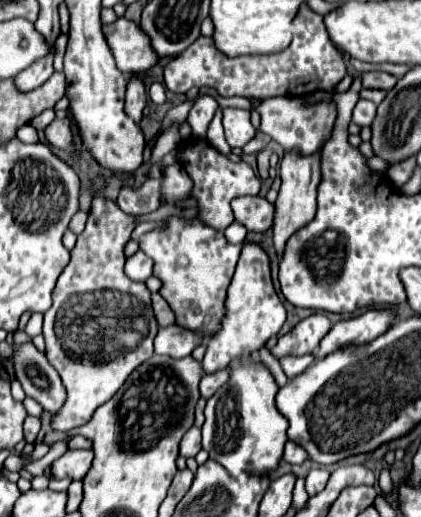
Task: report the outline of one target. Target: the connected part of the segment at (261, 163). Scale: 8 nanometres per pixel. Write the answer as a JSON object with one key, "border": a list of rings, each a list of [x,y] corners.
{"border":[[[263,149],[257,154],[257,168],[260,178],[269,178],[269,168],[270,168],[270,157],[272,151],[269,149]]]}

